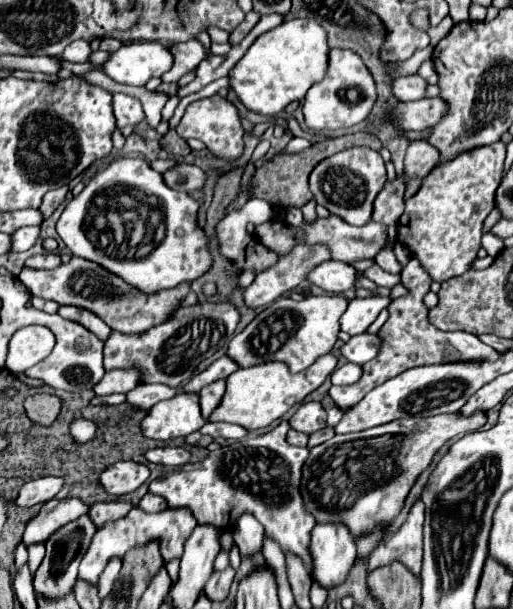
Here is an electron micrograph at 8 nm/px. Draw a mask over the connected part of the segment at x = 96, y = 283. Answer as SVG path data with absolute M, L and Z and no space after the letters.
M73 256L67 264L61 264L55 270L23 268L17 278L29 288L33 296L43 296L59 304L85 308L103 318L103 322L109 324L111 330L123 334L141 334L147 328L153 328L155 324L163 324L163 320L171 318L181 308L183 298L191 292L191 284L181 284L179 288L155 292L155 296L143 296L143 292L135 292L131 284L119 280L119 276L111 276L111 272L99 268L99 264L77 256Z

